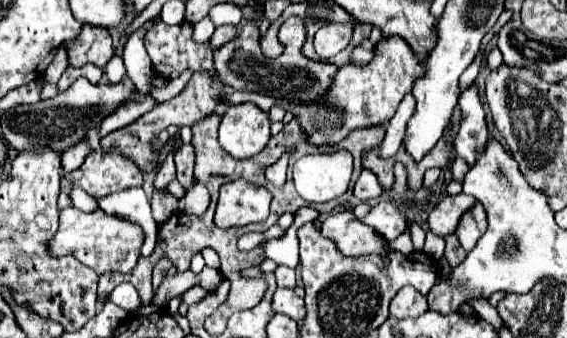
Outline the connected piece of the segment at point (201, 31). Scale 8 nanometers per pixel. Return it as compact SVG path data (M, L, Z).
M204 17L202 21L198 21L194 27L192 27L192 39L196 43L206 43L208 37L212 37L214 33L214 25L212 25L212 19L210 17Z

